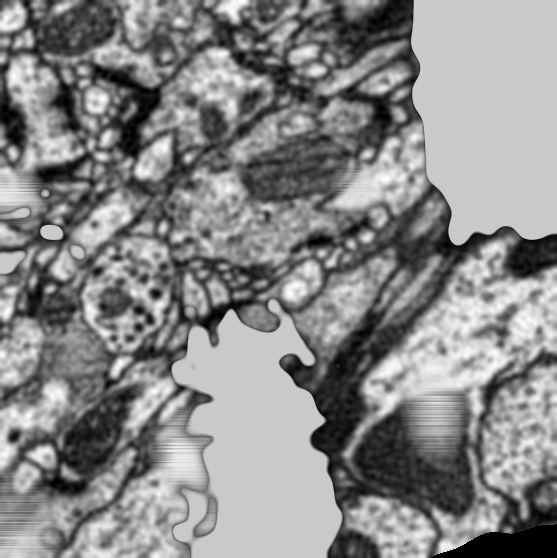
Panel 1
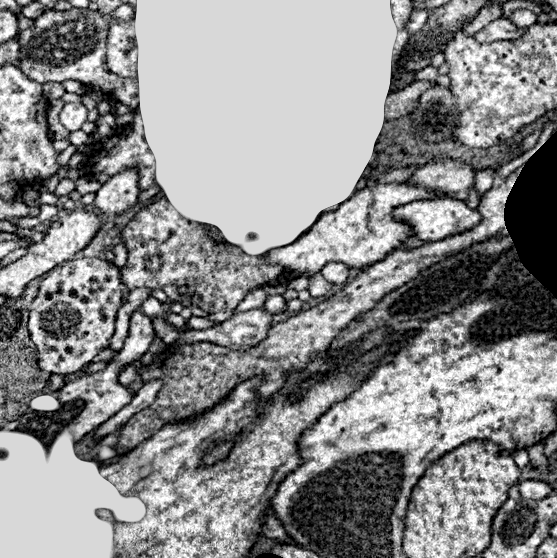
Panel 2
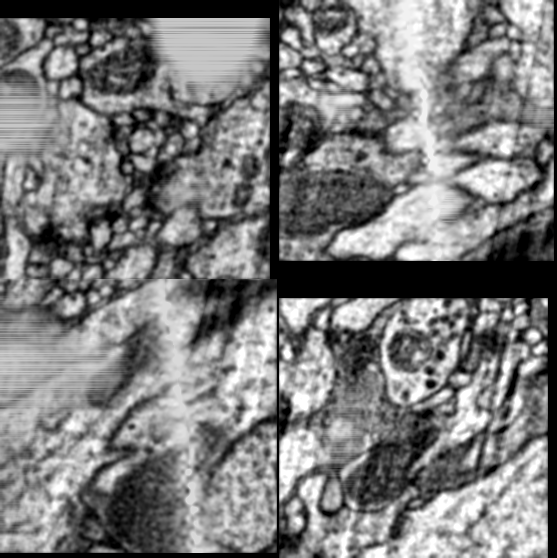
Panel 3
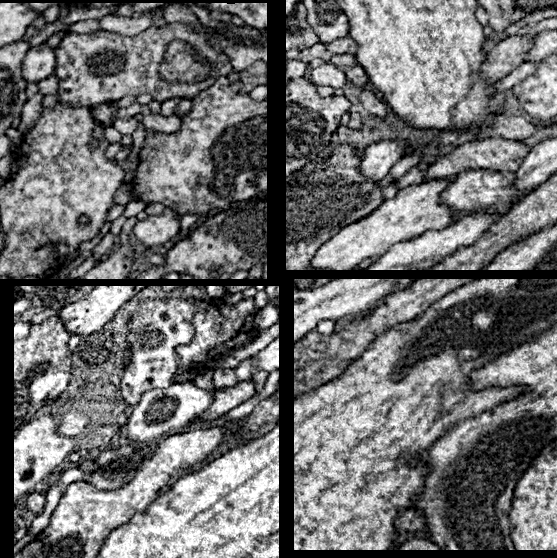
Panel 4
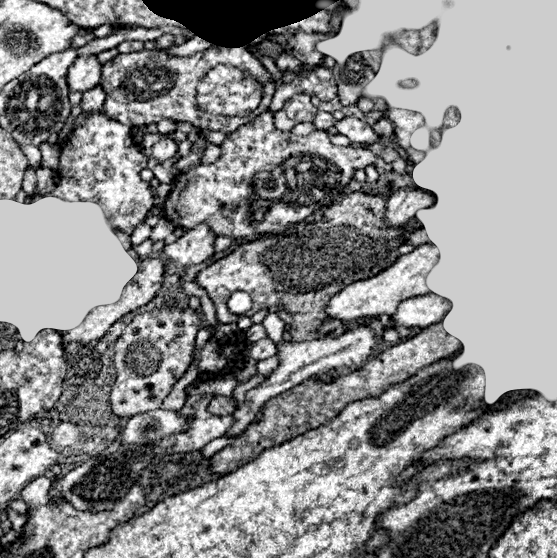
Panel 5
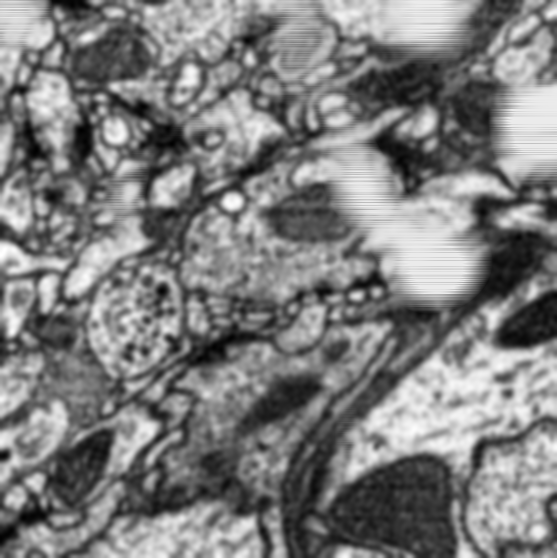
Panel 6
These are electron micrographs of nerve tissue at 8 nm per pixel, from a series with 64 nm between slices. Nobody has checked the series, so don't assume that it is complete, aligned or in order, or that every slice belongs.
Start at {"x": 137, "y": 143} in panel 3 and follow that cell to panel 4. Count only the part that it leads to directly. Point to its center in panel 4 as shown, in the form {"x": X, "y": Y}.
{"x": 126, "y": 125}

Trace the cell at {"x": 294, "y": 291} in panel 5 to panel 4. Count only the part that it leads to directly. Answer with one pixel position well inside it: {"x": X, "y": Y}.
{"x": 295, "y": 218}

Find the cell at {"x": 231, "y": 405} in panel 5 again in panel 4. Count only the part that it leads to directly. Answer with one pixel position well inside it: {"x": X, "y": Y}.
{"x": 223, "y": 379}

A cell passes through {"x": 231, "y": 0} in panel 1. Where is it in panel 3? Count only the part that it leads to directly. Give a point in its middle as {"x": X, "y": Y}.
{"x": 291, "y": 35}

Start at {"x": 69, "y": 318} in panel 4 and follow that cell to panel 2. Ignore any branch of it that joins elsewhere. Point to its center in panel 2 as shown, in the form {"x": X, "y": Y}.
{"x": 72, "y": 232}

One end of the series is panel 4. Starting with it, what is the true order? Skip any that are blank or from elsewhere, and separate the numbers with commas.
4, 5, 3, 2, 1, 6

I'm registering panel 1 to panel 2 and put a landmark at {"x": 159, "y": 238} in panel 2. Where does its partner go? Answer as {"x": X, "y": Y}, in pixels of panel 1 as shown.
{"x": 198, "y": 208}

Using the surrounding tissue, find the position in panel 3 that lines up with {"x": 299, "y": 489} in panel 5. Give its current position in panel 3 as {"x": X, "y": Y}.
{"x": 23, "y": 449}

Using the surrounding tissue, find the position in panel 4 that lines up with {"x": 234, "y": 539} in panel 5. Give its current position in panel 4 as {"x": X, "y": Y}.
{"x": 257, "y": 510}

